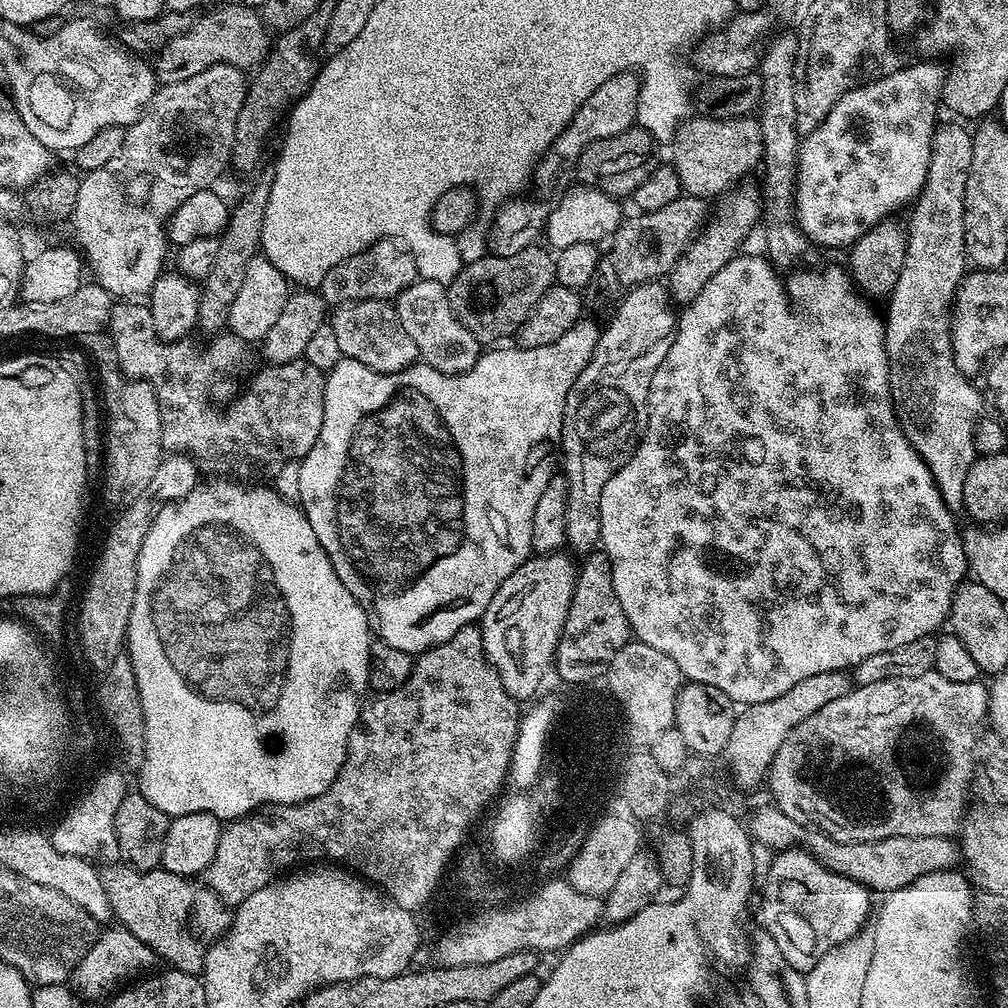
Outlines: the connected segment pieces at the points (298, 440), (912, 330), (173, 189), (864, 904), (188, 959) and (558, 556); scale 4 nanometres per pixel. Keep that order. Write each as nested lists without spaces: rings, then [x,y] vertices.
[[[113,303],[107,331],[118,354],[121,376],[129,380],[144,380],[152,386],[158,398],[162,418],[162,446],[165,453],[183,454],[196,463],[201,473],[212,472],[216,478],[231,478],[237,482],[264,482],[275,477],[289,461],[299,462],[314,446],[322,430],[325,373],[307,360],[291,360],[285,364],[268,364],[252,380],[252,385],[225,412],[212,408],[208,412],[208,391],[219,372],[232,372],[244,360],[249,345],[231,330],[213,335],[209,344],[195,344],[195,339],[164,340],[154,330],[154,318],[147,303]]]
[[[952,122],[956,124],[944,124],[941,123],[939,127],[937,127],[936,133],[934,134],[934,138],[932,139],[932,153],[930,154],[930,166],[928,167],[928,173],[926,174],[926,182],[922,186],[922,190],[920,191],[919,196],[916,197],[914,201],[914,205],[911,207],[912,218],[906,222],[906,231],[908,234],[908,246],[906,248],[906,262],[902,266],[902,274],[898,274],[898,282],[894,286],[894,290],[892,291],[891,296],[887,297],[886,304],[888,304],[888,316],[886,312],[886,323],[884,326],[884,345],[886,346],[886,354],[888,355],[888,373],[890,374],[890,394],[892,395],[892,405],[894,406],[894,410],[896,411],[896,416],[900,419],[900,429],[904,431],[906,434],[906,438],[910,443],[914,446],[914,450],[920,455],[920,457],[926,462],[926,466],[930,470],[930,474],[934,478],[934,482],[938,486],[938,490],[942,494],[942,498],[946,502],[946,506],[953,510],[963,509],[964,499],[962,498],[962,486],[966,482],[966,474],[970,474],[970,466],[976,461],[976,457],[978,455],[975,442],[974,442],[974,430],[976,429],[976,421],[981,419],[982,413],[985,411],[984,408],[984,400],[980,397],[980,392],[975,388],[973,381],[962,374],[962,370],[958,368],[958,362],[954,358],[954,350],[952,349],[952,309],[956,302],[956,292],[960,289],[960,284],[964,281],[964,277],[966,275],[966,267],[964,268],[964,264],[966,265],[966,253],[964,250],[964,203],[966,202],[966,178],[970,174],[970,154],[972,153],[972,132],[969,129],[964,129],[965,125],[960,122]]]
[[[215,64],[209,68],[203,68],[201,72],[194,74],[190,78],[182,78],[182,82],[160,84],[152,96],[152,101],[140,113],[140,117],[134,123],[124,128],[124,145],[122,150],[118,150],[118,154],[114,154],[114,158],[110,158],[110,162],[106,162],[106,166],[98,166],[98,170],[83,173],[78,186],[78,198],[74,202],[74,210],[70,217],[70,225],[72,224],[73,230],[76,231],[76,240],[80,243],[78,245],[79,251],[86,261],[91,275],[92,272],[96,275],[93,276],[95,283],[106,289],[111,297],[140,298],[145,294],[151,293],[154,282],[165,271],[164,255],[167,254],[168,248],[170,252],[170,241],[166,235],[166,221],[173,212],[182,206],[182,202],[185,202],[186,198],[190,198],[198,190],[215,185],[215,180],[223,174],[224,168],[226,172],[232,159],[234,126],[238,126],[238,114],[242,110],[242,102],[246,98],[247,93],[248,80],[245,73],[229,64]]]
[[[800,846],[780,850],[773,855],[762,886],[764,893],[760,896],[759,923],[768,931],[770,938],[778,942],[778,950],[782,950],[786,962],[805,974],[814,967],[818,958],[822,958],[822,954],[859,934],[867,925],[864,923],[867,920],[869,923],[874,908],[869,889],[832,872]]]
[[[108,862],[99,871],[113,917],[123,928],[146,942],[175,971],[203,973],[208,948],[228,931],[233,917],[216,891],[197,879],[170,874],[161,867],[139,872],[123,862]]]
[[[563,551],[549,552],[525,560],[522,566],[518,566],[518,570],[514,570],[514,574],[510,574],[510,578],[500,583],[494,598],[490,598],[490,606],[486,606],[484,615],[478,621],[486,658],[494,666],[498,678],[502,678],[502,686],[506,686],[506,690],[518,702],[531,701],[541,691],[556,658],[558,638],[570,610],[578,571],[574,560],[572,564],[573,557],[564,555]]]

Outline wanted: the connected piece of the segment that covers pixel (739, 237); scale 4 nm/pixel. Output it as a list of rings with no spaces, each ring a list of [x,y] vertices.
[[[741,183],[719,197],[717,204],[720,205],[714,208],[708,223],[688,243],[688,249],[680,255],[678,262],[668,273],[666,287],[671,299],[677,305],[687,306],[694,298],[698,298],[702,286],[706,286],[706,282],[710,282],[710,278],[714,278],[714,274],[718,274],[718,270],[722,270],[722,266],[726,266],[726,262],[741,255],[743,248],[740,247],[747,242],[748,235],[755,230],[756,224],[758,228],[761,223],[762,192],[757,185],[755,188],[754,185],[748,183]]]

